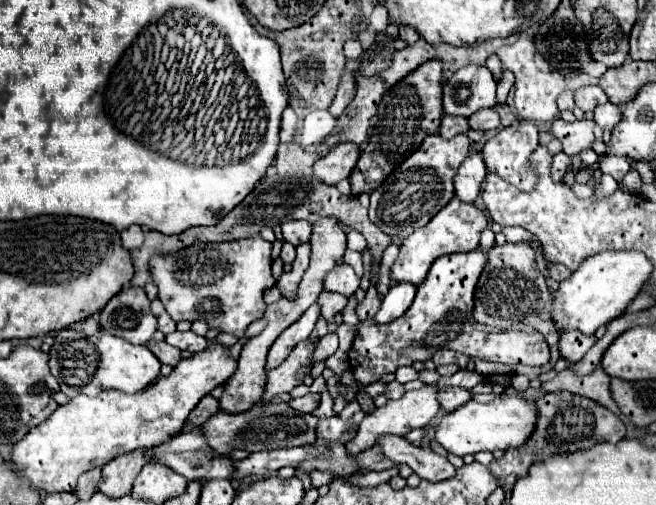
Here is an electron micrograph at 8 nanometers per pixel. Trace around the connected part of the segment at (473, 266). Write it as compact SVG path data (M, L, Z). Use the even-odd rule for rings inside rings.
M470 250L462 254L450 254L438 258L426 280L418 286L416 298L408 312L398 320L378 326L374 320L360 322L358 336L350 350L350 368L358 382L372 384L378 376L394 372L400 366L410 366L414 360L430 360L436 350L450 348L462 352L470 358L504 362L504 364L526 364L526 366L544 366L550 360L550 350L534 328L520 326L502 332L484 330L474 318L474 288L478 278L488 262L488 250Z

